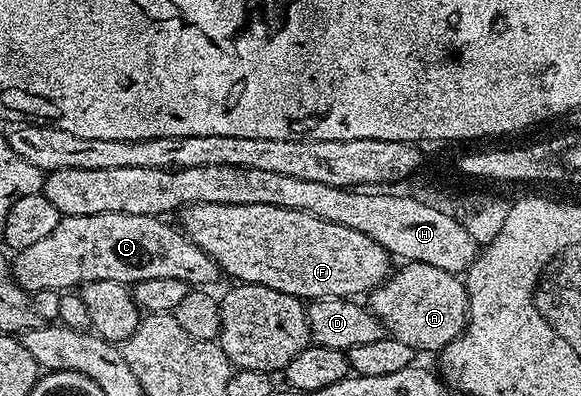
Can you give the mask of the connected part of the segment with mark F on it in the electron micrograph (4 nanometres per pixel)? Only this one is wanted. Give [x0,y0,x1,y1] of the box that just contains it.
[180,202,392,300]

